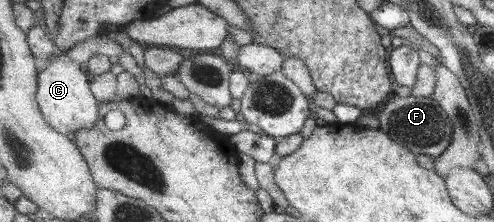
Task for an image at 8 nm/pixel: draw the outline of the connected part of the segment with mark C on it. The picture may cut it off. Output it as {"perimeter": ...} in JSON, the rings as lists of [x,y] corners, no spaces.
{"perimeter":[[[57,52],[55,59],[39,73],[38,102],[45,120],[53,129],[65,135],[76,134],[79,129],[91,129],[101,118],[97,97],[92,92],[92,77],[85,66],[79,65],[65,52]]]}

